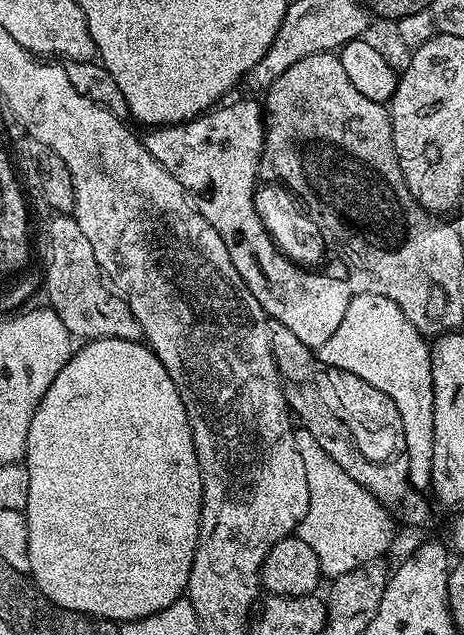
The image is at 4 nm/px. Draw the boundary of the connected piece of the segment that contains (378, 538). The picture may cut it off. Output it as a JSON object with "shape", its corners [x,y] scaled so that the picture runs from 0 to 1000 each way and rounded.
{"shape":[[[683,694],[636,699],[644,710],[662,710],[657,745],[679,748],[679,770],[705,770],[709,776],[677,780],[679,811],[668,811],[664,805],[657,808],[653,819],[662,822],[662,838],[649,844],[657,858],[666,858],[675,871],[683,871],[696,906],[741,906],[761,896],[784,893],[791,887],[823,882],[825,872],[843,861],[843,841],[856,831],[843,806],[806,781],[793,780],[767,757],[754,756],[718,721],[696,723],[698,707],[679,710]]]}

